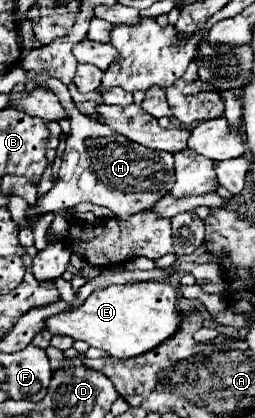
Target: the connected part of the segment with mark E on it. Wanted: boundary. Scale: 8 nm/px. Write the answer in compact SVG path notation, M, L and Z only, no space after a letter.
M142 281L130 285L110 285L94 291L80 307L60 313L46 321L46 329L54 335L68 335L100 347L116 359L130 359L156 349L160 343L178 333L182 311L178 307L178 291L168 281Z

